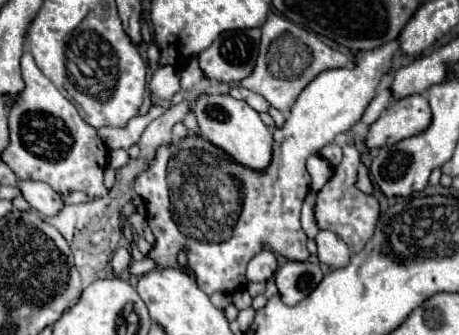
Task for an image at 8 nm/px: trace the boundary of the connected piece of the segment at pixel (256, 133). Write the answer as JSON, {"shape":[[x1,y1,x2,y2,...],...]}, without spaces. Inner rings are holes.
{"shape":[[202,95,194,105,194,115,202,137,228,153,234,163,254,171,266,171,272,161,272,131,246,101,238,101,230,95]]}

